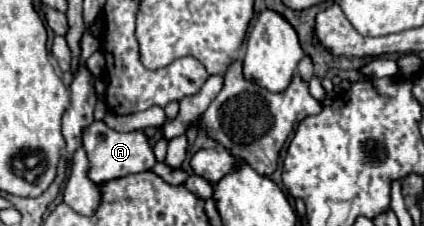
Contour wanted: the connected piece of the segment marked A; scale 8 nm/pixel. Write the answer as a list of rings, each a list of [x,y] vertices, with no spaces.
[[[93,120],[83,130],[83,148],[85,148],[87,158],[89,158],[87,176],[89,176],[89,180],[93,184],[103,184],[107,180],[147,172],[147,170],[151,170],[155,166],[153,148],[149,146],[149,138],[143,134],[143,130],[117,132],[113,128],[107,128],[107,124],[103,120]]]

